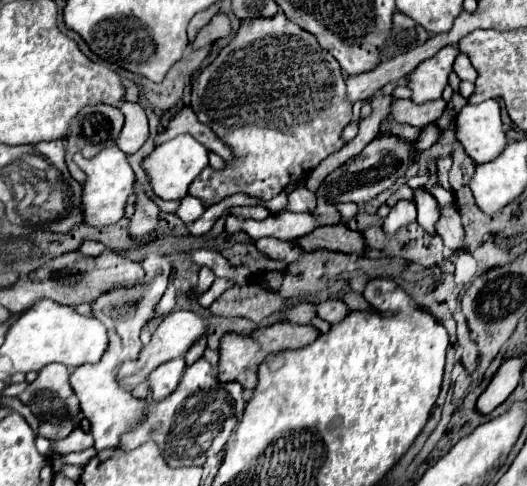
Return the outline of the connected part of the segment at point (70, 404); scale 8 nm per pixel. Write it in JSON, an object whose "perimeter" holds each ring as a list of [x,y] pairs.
{"perimeter":[[[64,364],[44,366],[36,380],[18,394],[18,400],[44,422],[78,422],[80,406],[76,404],[76,394],[68,384],[68,372],[70,370]]]}

